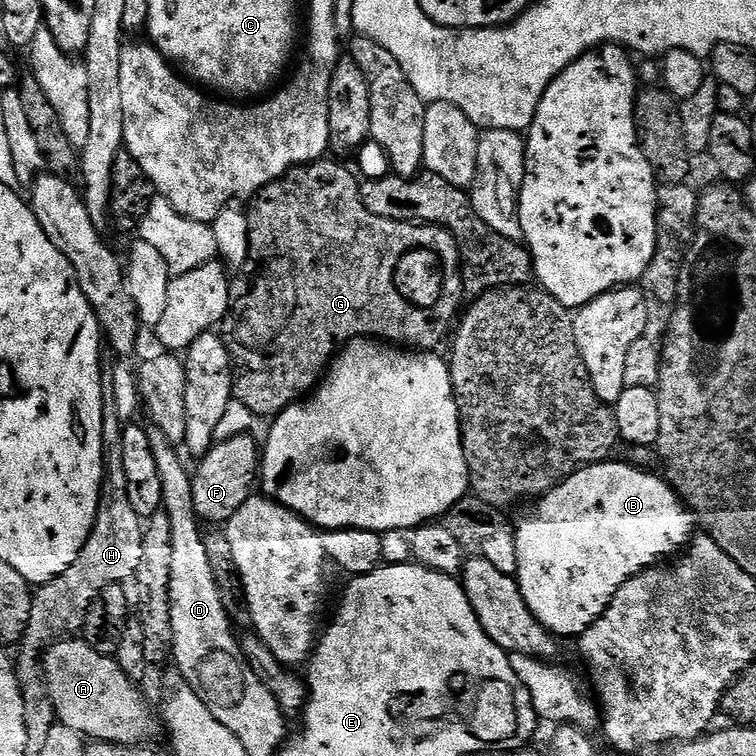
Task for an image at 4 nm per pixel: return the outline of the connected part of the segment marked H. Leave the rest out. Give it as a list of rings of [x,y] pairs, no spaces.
[[[105,401],[103,414],[103,446],[105,449],[104,479],[100,485],[99,504],[96,511],[96,521],[92,523],[92,532],[88,535],[88,540],[82,546],[78,558],[61,576],[55,576],[53,580],[43,581],[35,589],[32,597],[32,613],[28,619],[28,629],[22,637],[24,649],[20,652],[20,664],[15,665],[16,676],[20,679],[20,690],[24,699],[24,722],[26,726],[26,738],[28,739],[29,753],[39,754],[42,745],[46,742],[46,734],[50,734],[53,724],[57,723],[56,711],[52,705],[52,699],[48,693],[48,687],[44,684],[42,675],[42,653],[49,642],[57,638],[67,637],[75,630],[83,629],[84,616],[88,613],[90,602],[108,584],[118,584],[127,582],[138,567],[142,553],[142,516],[130,505],[128,496],[128,483],[126,482],[125,468],[122,466],[120,458],[120,442],[123,436],[122,421],[115,412],[113,401]]]

